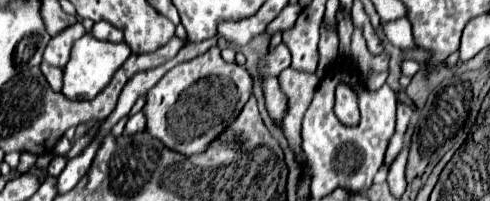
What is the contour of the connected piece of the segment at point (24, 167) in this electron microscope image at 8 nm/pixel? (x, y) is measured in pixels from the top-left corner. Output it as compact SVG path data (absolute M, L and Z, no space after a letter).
M23 152L20 157L20 164L16 168L17 176L21 176L22 174L25 174L32 165L36 163L37 156L34 154L31 154L29 152Z

